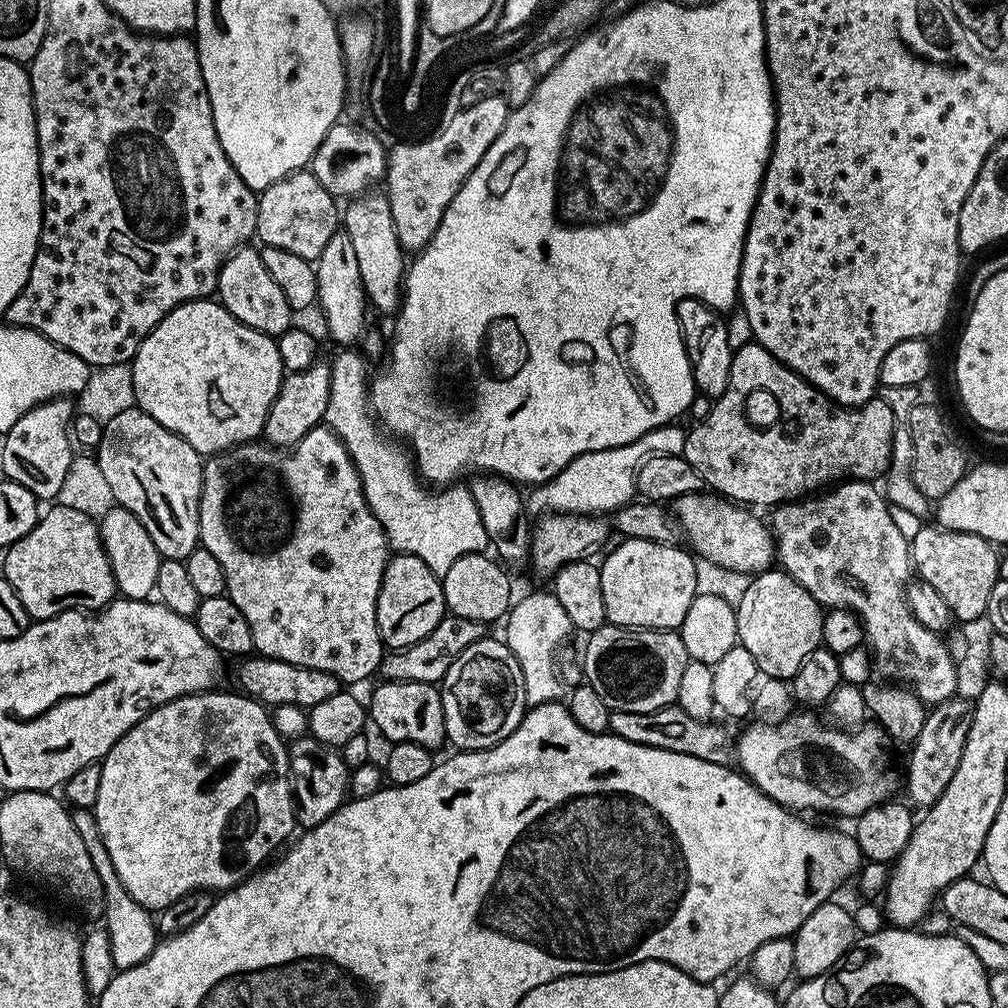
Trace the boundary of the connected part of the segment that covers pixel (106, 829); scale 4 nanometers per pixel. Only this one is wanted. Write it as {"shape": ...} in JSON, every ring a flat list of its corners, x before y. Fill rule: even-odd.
{"shape":[[220,691,195,692,193,696,183,696,168,704,163,704,160,708,155,708,145,720,135,724,109,750,108,755,100,764,102,783,98,789,98,802,94,813,102,842,105,843,106,850,110,850,110,859,114,861,114,870,118,870,118,878,122,878,122,886,126,886,126,890,130,890,133,898,149,910,166,908,178,902,184,895,200,889,235,888,257,870,263,869,273,855,271,852,284,839,287,841,298,828,298,809,294,799,292,778,288,770,288,744,280,737,279,730,272,725,272,720,268,717,269,709,260,701,253,700,251,696,241,694,239,691,236,691,237,693]]}

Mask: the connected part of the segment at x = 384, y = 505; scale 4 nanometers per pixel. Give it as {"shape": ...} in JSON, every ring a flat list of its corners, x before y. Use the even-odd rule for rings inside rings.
{"shape":[[342,348,338,351,340,352,329,365,331,370,330,399,326,404,323,423,339,437,350,454,359,472,360,481,363,483,364,497,386,534,389,549,396,554,422,558,422,562,430,566,435,576,443,578,446,570,450,570,450,566,454,566,458,558,471,552,484,552,490,544,486,526,482,526,482,514,478,514,478,506,474,506,472,489,468,486,464,488,444,486,439,490,433,490,422,483,414,467,413,457,395,439,389,438,373,418,368,403,365,357,354,348]]}

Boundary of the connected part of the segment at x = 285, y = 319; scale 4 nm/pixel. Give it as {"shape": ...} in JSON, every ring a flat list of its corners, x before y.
{"shape":[[255,247,237,248,220,268,219,273,220,277,216,283,219,303,224,305,230,315,238,318,238,322,273,338,279,338,293,327,294,309,286,302,286,294,278,290,278,282,274,282,266,266,262,266,262,258]]}

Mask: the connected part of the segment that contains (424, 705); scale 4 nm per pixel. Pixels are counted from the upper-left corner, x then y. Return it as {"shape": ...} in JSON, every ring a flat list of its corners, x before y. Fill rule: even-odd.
{"shape":[[384,680,372,692,370,720,392,744,418,742,433,750,445,743,444,711,440,689,436,684,423,684,421,680]]}

